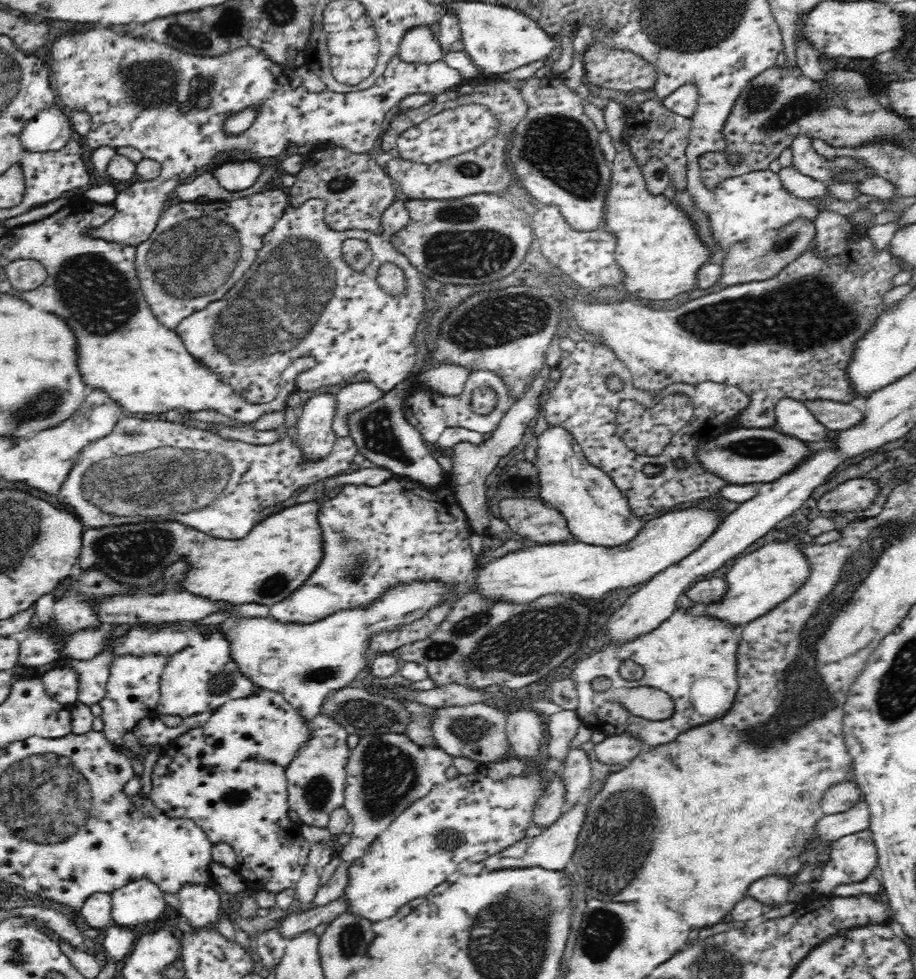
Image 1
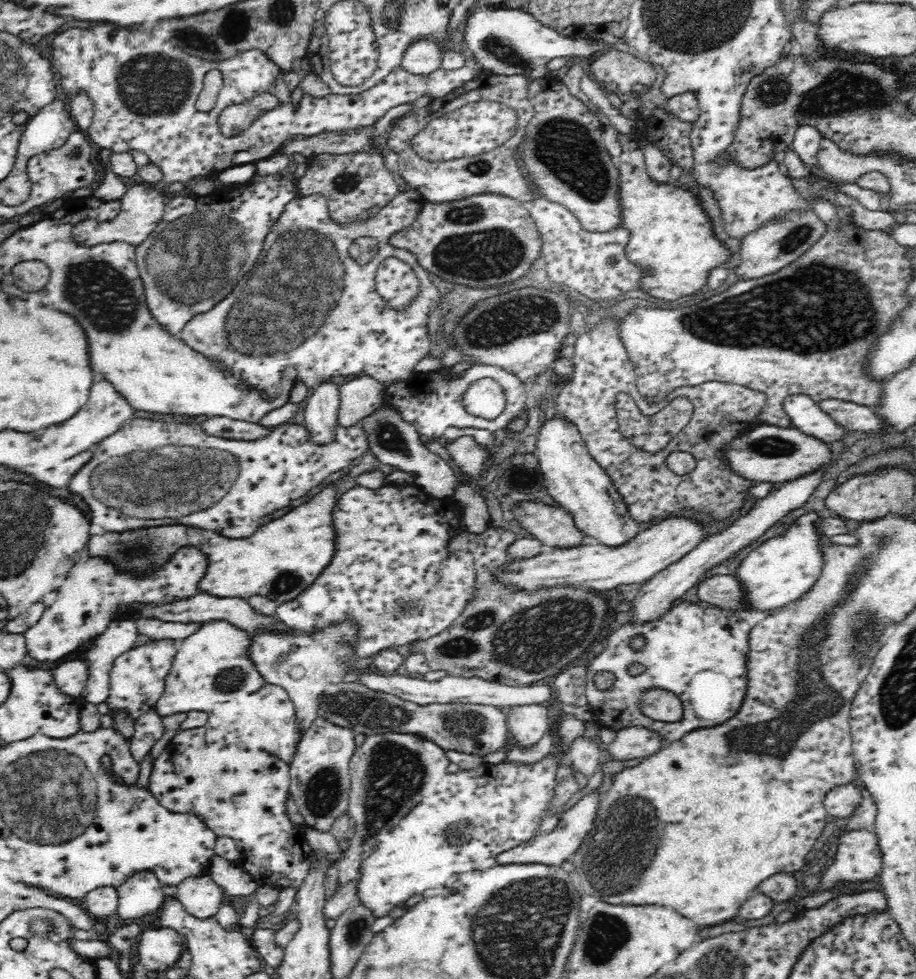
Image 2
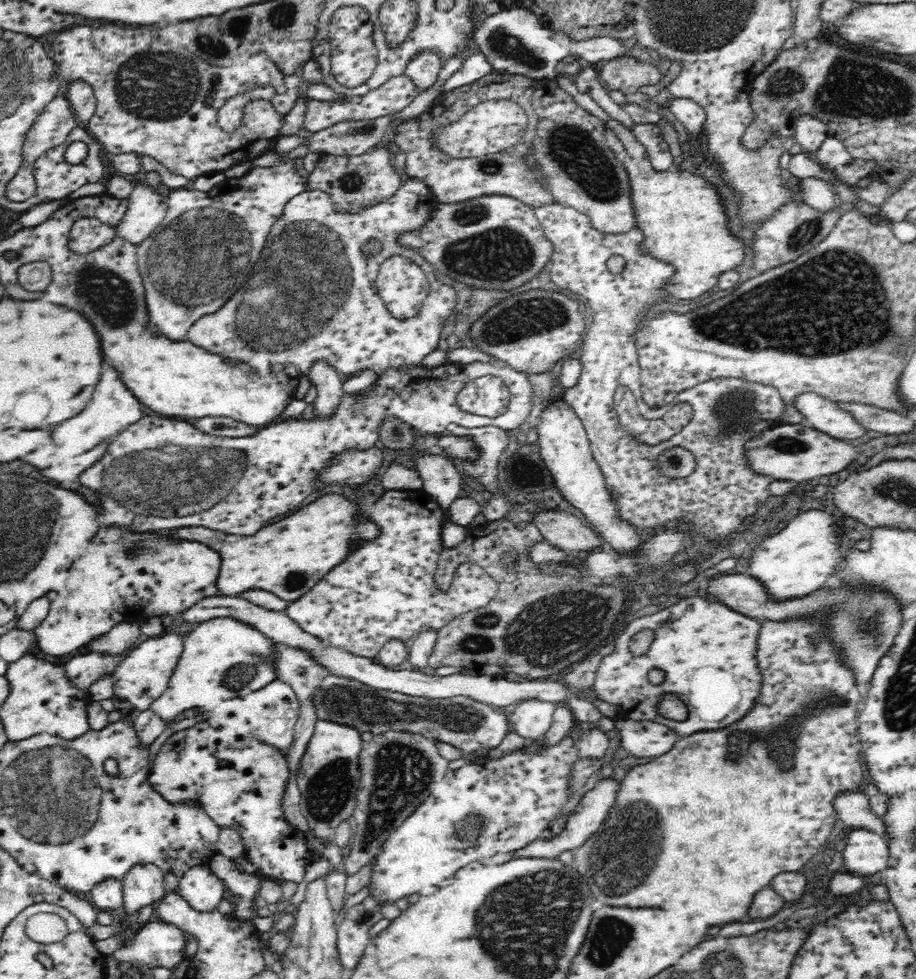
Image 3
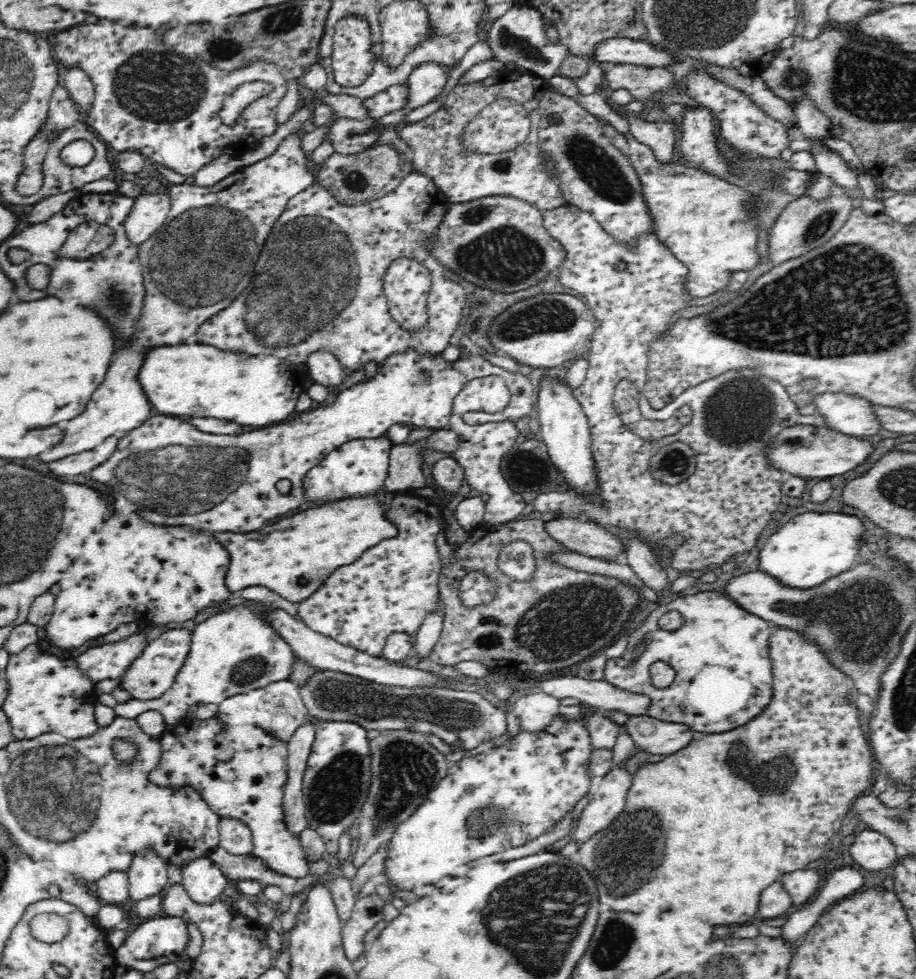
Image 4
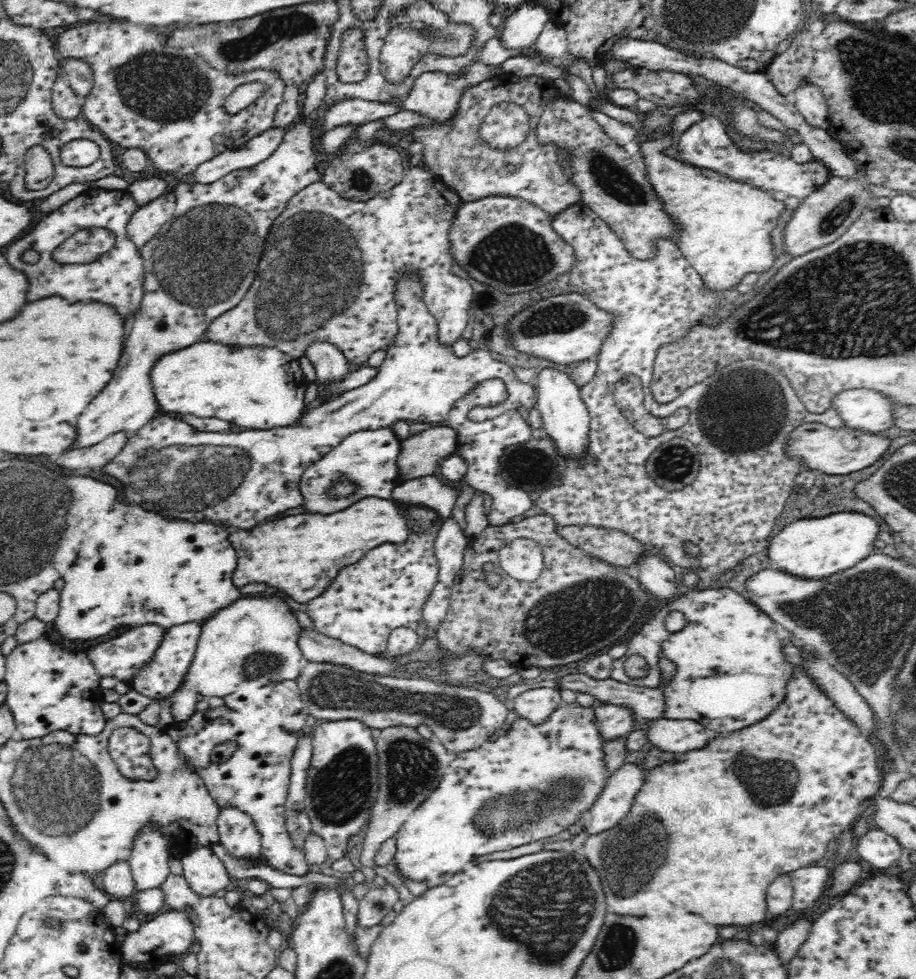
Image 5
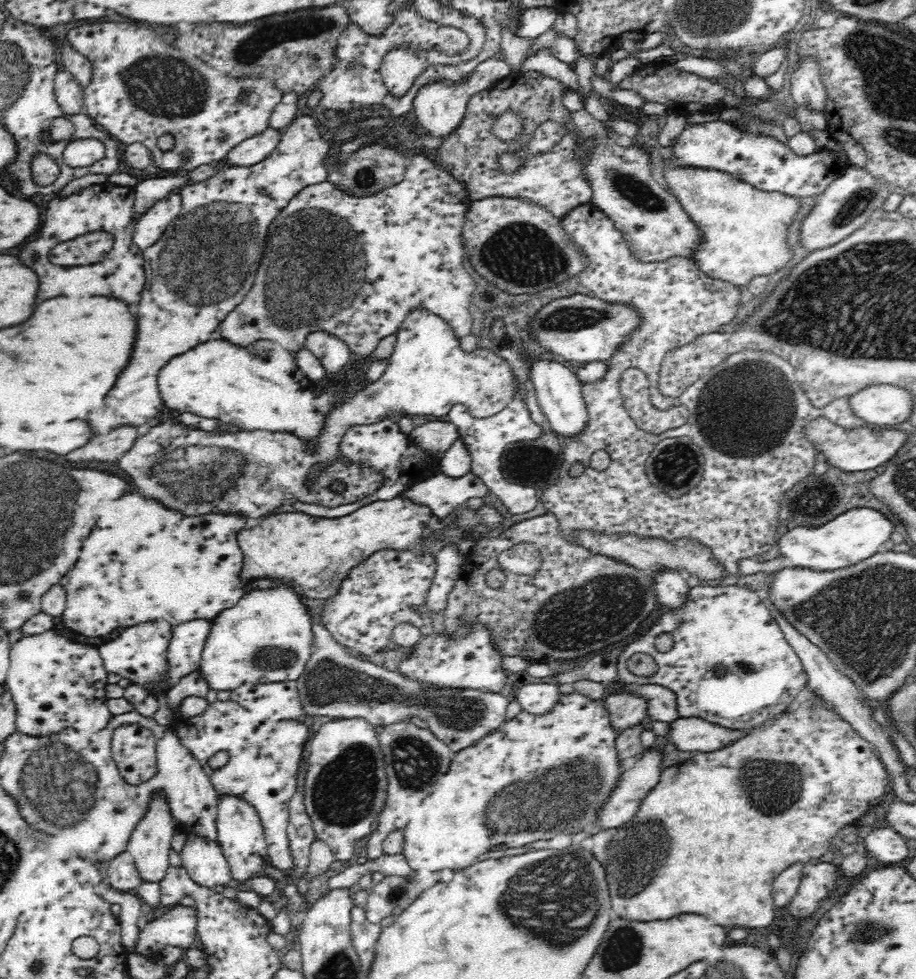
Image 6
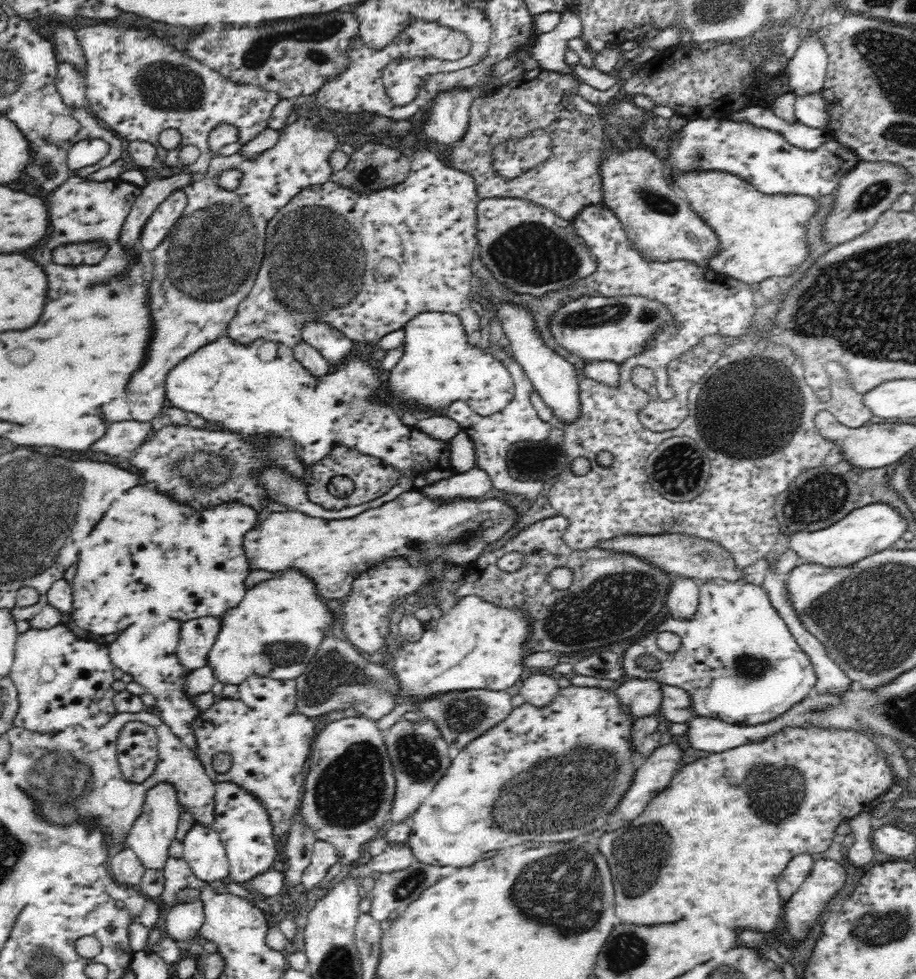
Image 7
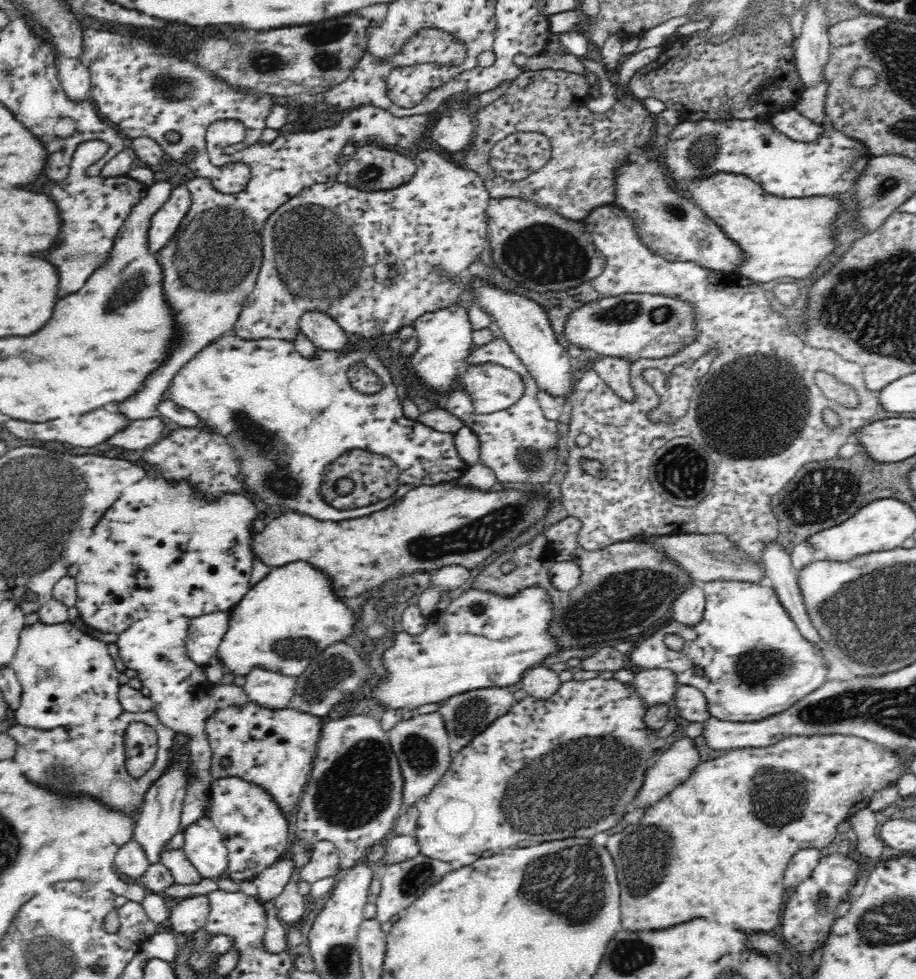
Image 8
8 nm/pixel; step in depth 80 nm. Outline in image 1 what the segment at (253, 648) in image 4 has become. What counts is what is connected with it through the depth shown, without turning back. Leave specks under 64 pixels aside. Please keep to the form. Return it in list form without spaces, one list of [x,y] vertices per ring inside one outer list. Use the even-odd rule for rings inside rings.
[[[227,621],[216,625],[203,625],[204,632],[198,635],[199,644],[185,646],[174,653],[172,660],[164,666],[160,680],[160,698],[156,712],[188,718],[191,714],[213,711],[225,702],[252,696],[258,688],[232,654],[230,628],[236,623]]]

